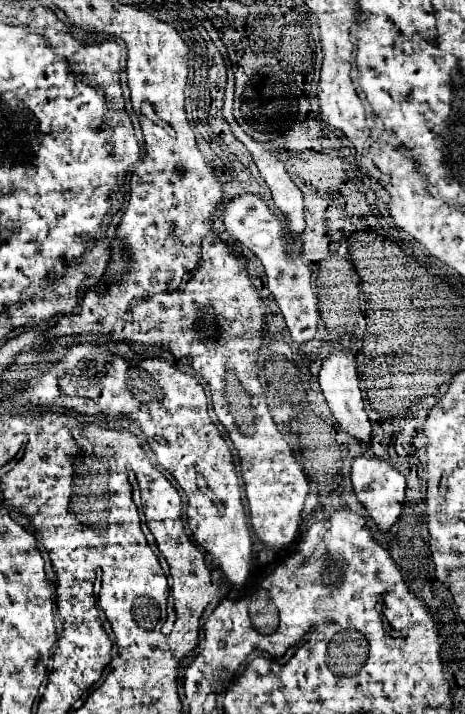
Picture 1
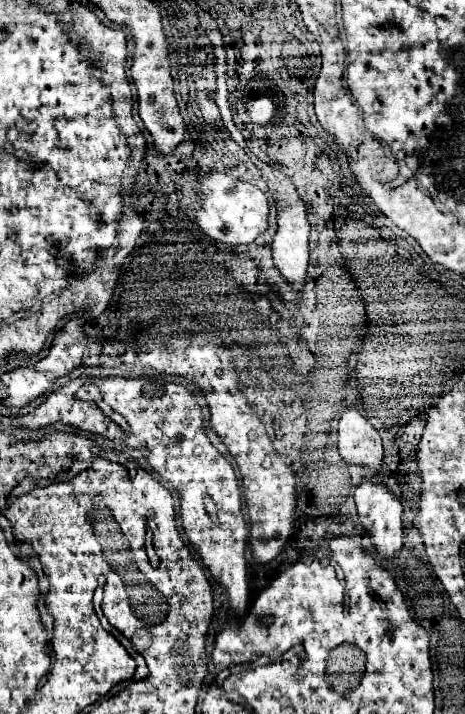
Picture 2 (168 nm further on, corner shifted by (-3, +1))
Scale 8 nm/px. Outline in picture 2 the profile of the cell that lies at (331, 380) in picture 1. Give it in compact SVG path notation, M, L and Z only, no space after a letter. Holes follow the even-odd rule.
M347 406L343 410L337 426L337 436L339 454L345 462L365 464L373 472L379 472L383 458L381 436L355 406Z

